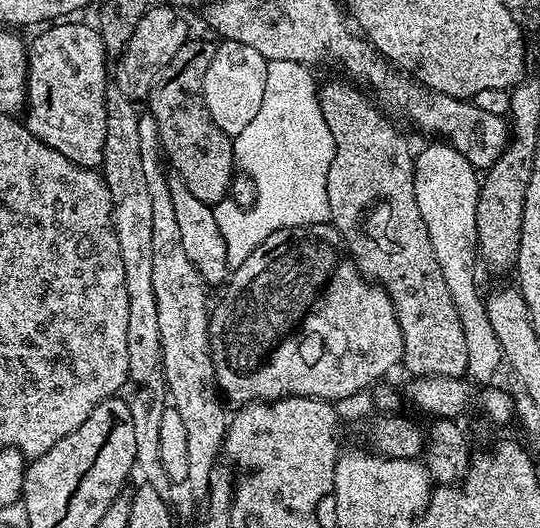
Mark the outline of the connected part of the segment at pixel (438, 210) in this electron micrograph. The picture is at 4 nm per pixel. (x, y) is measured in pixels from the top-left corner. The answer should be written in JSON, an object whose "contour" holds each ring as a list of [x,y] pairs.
{"contour":[[[441,140],[420,150],[414,157],[413,179],[419,214],[427,227],[432,251],[451,294],[452,304],[463,326],[467,347],[466,377],[478,385],[487,383],[504,363],[502,345],[487,317],[484,297],[477,286],[477,205],[481,182],[478,171],[452,145]]]}

